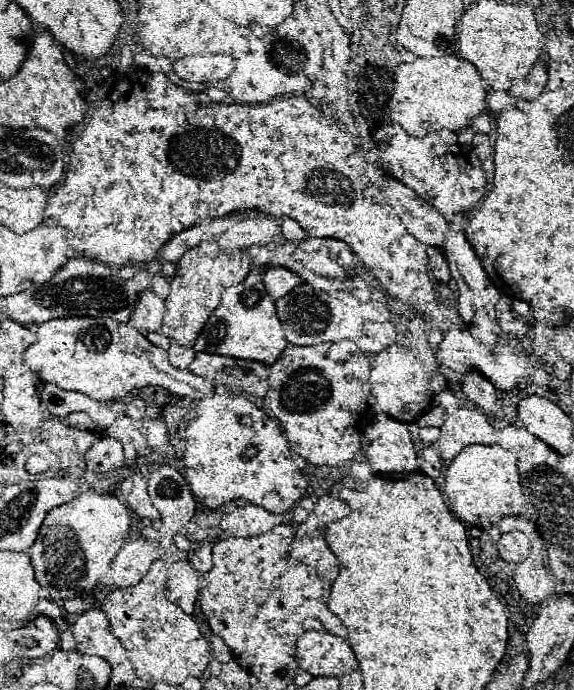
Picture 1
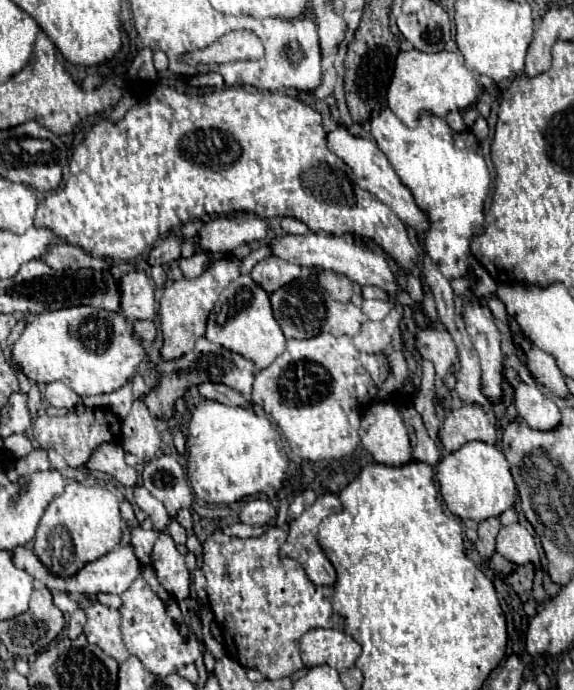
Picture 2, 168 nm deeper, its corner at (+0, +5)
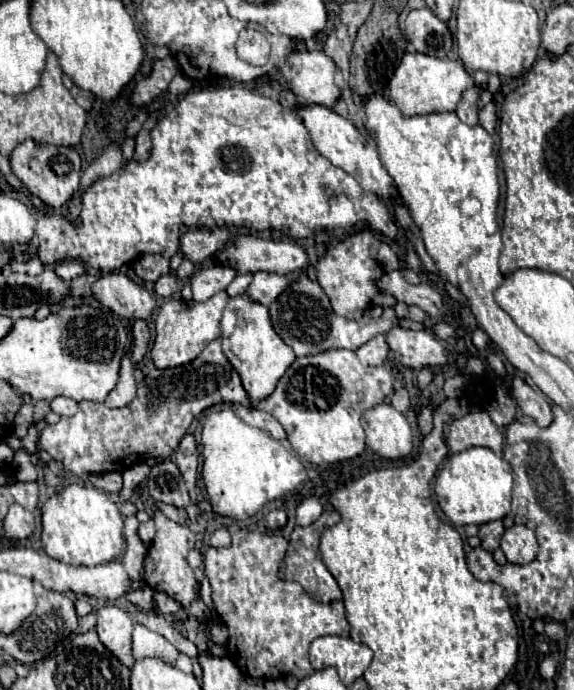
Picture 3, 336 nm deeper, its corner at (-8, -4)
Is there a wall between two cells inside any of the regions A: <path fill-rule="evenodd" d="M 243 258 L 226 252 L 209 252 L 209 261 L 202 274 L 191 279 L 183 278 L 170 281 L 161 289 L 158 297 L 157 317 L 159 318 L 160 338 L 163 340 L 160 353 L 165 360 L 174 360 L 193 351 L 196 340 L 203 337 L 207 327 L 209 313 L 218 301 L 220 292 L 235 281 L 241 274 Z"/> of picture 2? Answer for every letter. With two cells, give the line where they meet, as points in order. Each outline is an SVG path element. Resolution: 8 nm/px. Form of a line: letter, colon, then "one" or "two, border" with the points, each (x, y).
A: one

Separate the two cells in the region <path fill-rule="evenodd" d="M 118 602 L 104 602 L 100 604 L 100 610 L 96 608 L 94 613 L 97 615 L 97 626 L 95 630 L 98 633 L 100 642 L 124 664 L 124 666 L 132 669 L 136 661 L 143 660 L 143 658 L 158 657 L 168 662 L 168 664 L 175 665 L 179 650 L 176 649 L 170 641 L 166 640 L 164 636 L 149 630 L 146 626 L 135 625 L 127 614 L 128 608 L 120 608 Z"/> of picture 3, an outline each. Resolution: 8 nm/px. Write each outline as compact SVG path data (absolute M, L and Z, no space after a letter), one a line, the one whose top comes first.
M104 602L100 610L96 608L97 626L100 642L124 664L132 669L136 660L132 654L132 633L135 623L127 614L128 608L120 608L118 602Z
M134 625L132 633L132 654L136 661L158 657L175 665L179 650L164 636L143 625Z

